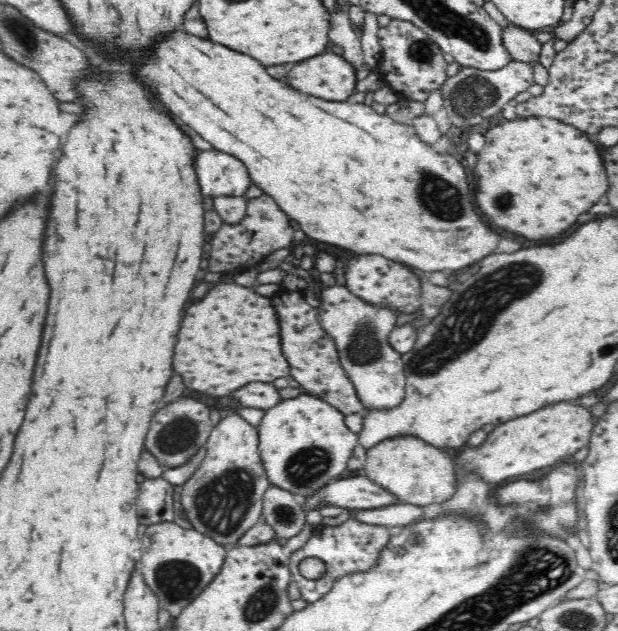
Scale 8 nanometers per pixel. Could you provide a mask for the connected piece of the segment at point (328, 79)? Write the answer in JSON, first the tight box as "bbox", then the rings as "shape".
{"bbox":[288,54,356,101],"shape":[[[320,54],[288,72],[288,84],[300,92],[329,101],[346,101],[356,88],[356,69],[350,61],[336,54]]]}

